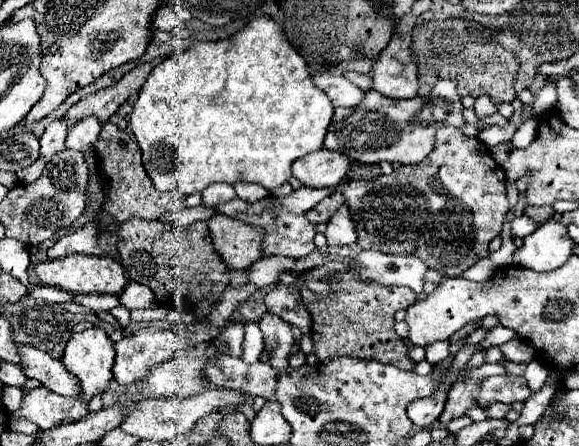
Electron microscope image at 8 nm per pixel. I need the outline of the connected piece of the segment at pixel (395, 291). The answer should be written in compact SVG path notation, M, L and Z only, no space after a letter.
M338 272L330 278L338 284L330 284L330 292L326 296L316 294L312 302L300 298L306 310L312 316L312 340L316 344L314 354L320 362L330 362L338 356L350 358L366 358L382 364L398 366L400 370L412 370L414 364L408 358L408 350L404 340L394 332L394 314L402 308L408 308L416 302L416 294L410 288L402 286L374 286L366 282L358 282L350 272Z

